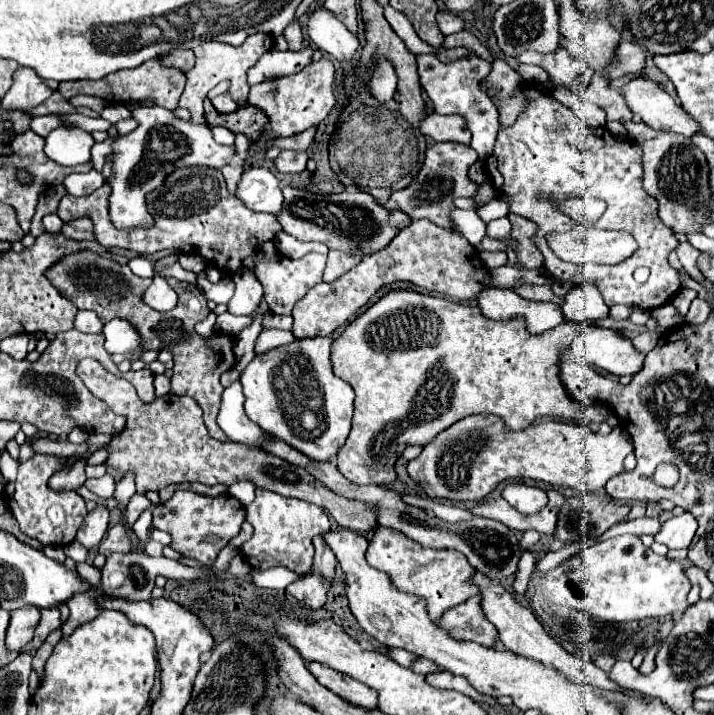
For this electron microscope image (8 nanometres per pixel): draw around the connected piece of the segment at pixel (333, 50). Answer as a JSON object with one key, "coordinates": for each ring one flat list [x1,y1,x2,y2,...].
{"coordinates":[[316,10,308,20,308,36,310,40,334,56,338,62,352,62,358,50,358,38,350,34,334,14,328,10]]}

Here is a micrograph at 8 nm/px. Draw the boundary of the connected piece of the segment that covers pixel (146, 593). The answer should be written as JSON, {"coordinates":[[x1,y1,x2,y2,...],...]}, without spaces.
{"coordinates":[[124,524,130,540,132,540,132,550,128,554,112,554,106,558,106,564,102,566,102,590,108,594,108,596,122,596,122,598,128,598,128,600,150,600,150,592,154,588,154,578,156,576,163,576,167,579,181,579,181,580,195,580,202,579,209,576,220,576,228,570,232,558,234,558,234,546,228,544,222,548,222,552,218,554,218,558,214,560,212,566,208,568,192,568,192,566,186,566,186,564,180,564,176,560,168,560,164,556,160,558,152,558,148,556,146,552,142,552,140,548,136,548,138,544,138,536,134,534,132,526,130,524]]}

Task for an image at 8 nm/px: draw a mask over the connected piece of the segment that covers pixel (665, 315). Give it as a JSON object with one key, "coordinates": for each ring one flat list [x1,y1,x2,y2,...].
{"coordinates":[[668,302,668,304,660,306,660,308,650,310,650,314,658,318,658,324,660,324,660,326,664,326,664,328,672,328,672,326,674,326,674,322,676,322,676,320,674,320,674,316,676,316,678,312,676,312,676,310,674,310,674,306]]}

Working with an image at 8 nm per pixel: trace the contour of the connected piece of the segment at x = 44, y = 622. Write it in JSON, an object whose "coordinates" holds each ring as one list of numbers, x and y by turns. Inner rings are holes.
{"coordinates":[[44,608,40,612,40,628,36,628,36,646,26,646,24,650,38,650,40,644,46,640,46,636,56,630,58,626,62,626,60,622,60,612,56,608]]}

